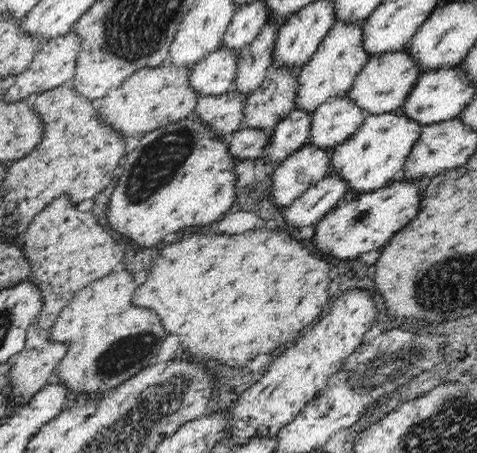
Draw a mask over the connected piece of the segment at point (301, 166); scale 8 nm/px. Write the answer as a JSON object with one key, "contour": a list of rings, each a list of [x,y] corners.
{"contour":[[[307,143],[272,168],[271,194],[274,203],[285,209],[307,188],[329,174],[333,147]]]}

